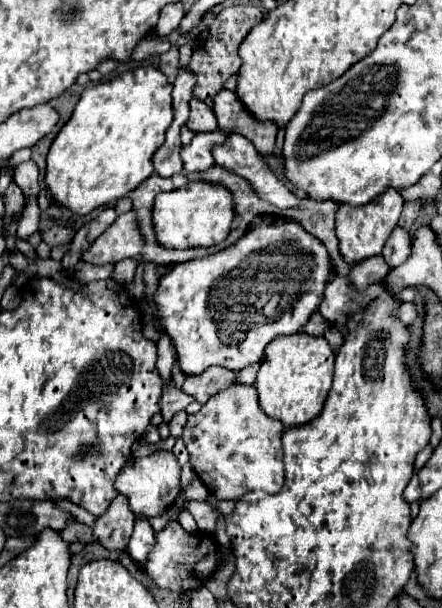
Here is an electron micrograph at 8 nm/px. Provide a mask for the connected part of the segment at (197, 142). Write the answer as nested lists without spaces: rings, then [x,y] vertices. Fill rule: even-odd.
[[[217,129],[211,133],[197,133],[191,141],[189,147],[183,147],[181,151],[181,159],[183,159],[183,169],[187,173],[191,171],[207,171],[215,165],[215,159],[211,155],[211,149],[217,143],[223,143],[223,139],[227,139],[229,131]]]

